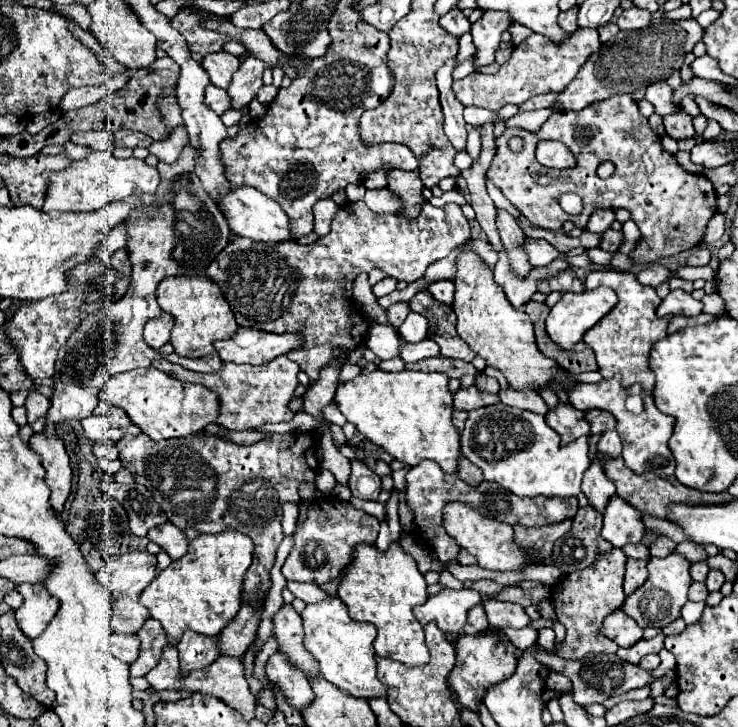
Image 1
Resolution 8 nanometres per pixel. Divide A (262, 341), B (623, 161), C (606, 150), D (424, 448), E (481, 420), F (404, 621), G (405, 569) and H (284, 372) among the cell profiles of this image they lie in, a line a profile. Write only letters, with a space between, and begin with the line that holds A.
A
B C
D
E
F G
H

